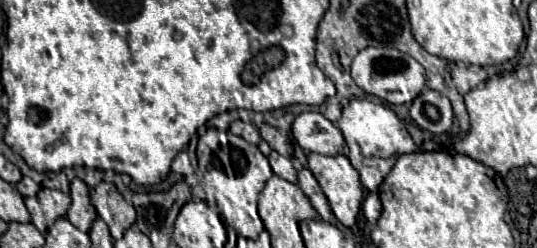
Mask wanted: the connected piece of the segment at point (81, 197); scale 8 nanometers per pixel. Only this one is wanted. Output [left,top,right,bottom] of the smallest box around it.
[67,178,97,232]

